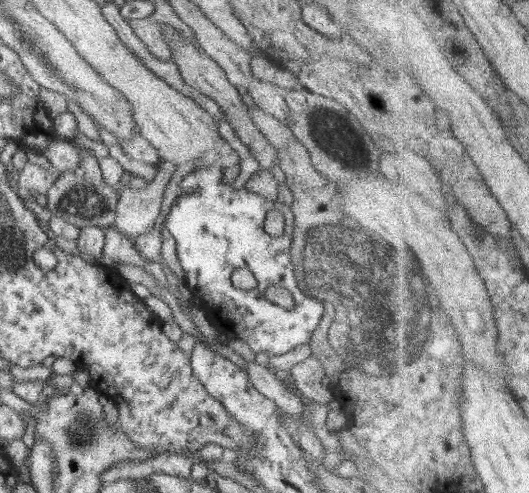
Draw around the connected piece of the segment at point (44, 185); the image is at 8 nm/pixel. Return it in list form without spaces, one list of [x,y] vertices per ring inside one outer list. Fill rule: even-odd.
[[[27,162],[19,167],[17,193],[21,199],[33,198],[34,193],[46,195],[60,173],[50,165],[50,168]]]

